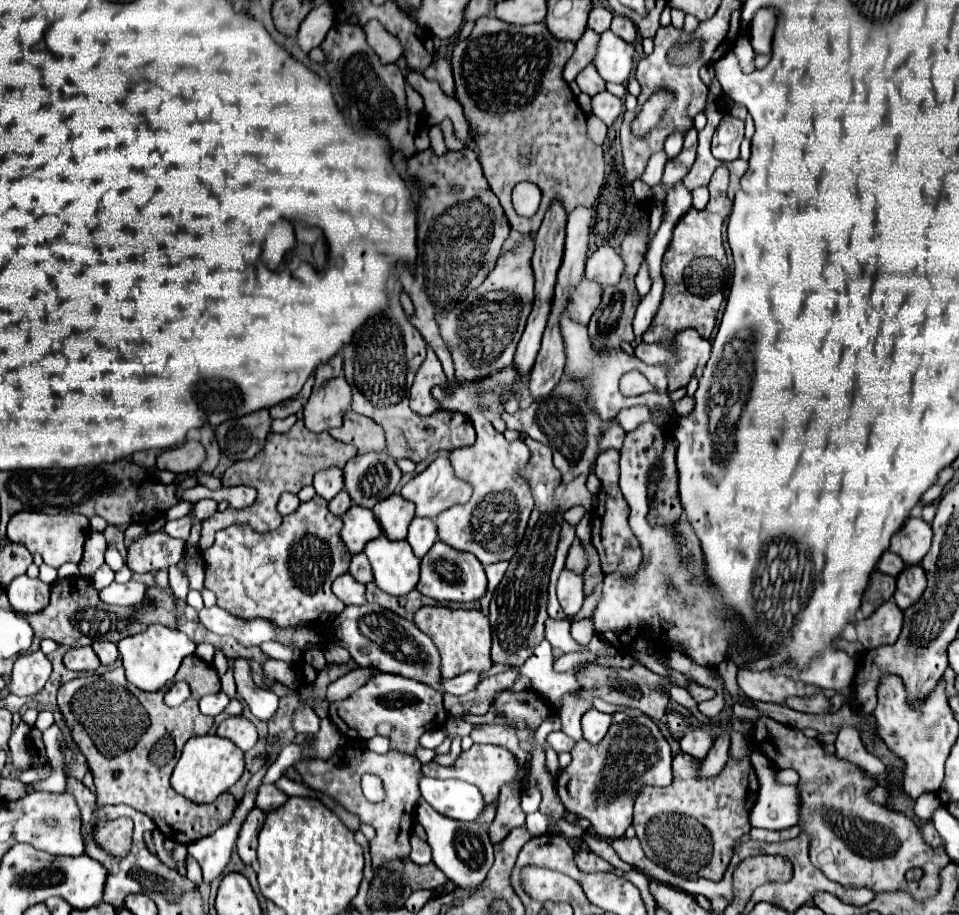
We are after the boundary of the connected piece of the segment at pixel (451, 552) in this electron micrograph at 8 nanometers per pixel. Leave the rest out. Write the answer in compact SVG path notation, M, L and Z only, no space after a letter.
M438 541L434 547L424 555L422 559L422 573L420 573L420 583L418 591L426 597L432 597L436 601L460 601L460 603L470 603L478 601L486 595L486 573L482 563L472 555L464 551L456 551L450 545Z

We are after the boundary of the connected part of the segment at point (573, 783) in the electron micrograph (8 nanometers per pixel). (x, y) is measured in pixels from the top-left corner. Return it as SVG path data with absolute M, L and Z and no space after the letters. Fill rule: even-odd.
M644 715L632 719L630 723L612 723L606 737L592 747L590 743L582 741L572 749L572 763L564 769L570 775L568 781L568 793L572 797L574 815L584 817L590 821L592 831L598 837L606 839L618 839L626 833L626 829L632 825L632 807L636 793L646 785L668 785L672 783L672 753L668 741L662 737L656 723Z

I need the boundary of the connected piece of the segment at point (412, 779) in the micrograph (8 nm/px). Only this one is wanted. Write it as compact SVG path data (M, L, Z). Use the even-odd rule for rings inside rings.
M342 747L342 751L336 751L334 759L300 761L294 767L312 789L328 793L346 811L358 815L362 823L368 823L376 829L376 837L370 841L372 867L378 867L380 861L384 861L384 859L408 857L410 833L412 833L412 811L410 809L414 809L416 799L420 799L418 783L422 779L422 765L418 763L418 759L414 755L400 753L400 751L394 751L394 749L390 749L384 755L378 755L378 753L372 753L368 749ZM364 773L378 775L384 781L386 799L382 803L370 803L362 795L360 779L362 779Z

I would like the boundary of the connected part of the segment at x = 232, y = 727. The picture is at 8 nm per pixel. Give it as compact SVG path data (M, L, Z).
M228 717L218 725L218 735L230 739L236 747L240 747L242 751L248 751L256 745L256 727L244 719L244 717Z

